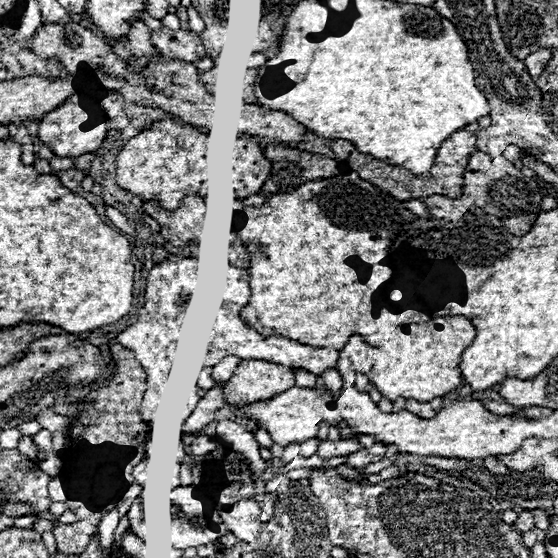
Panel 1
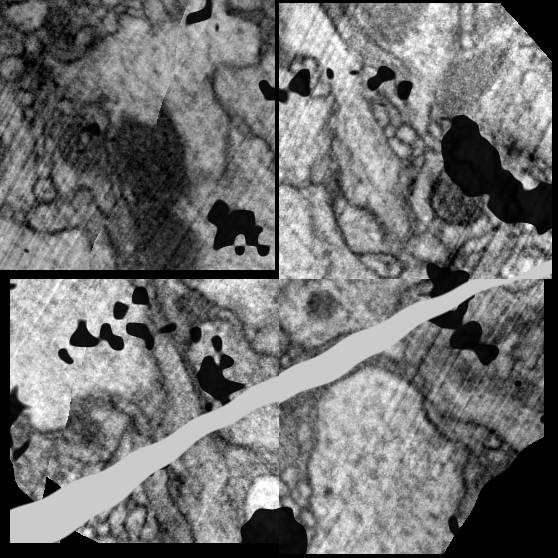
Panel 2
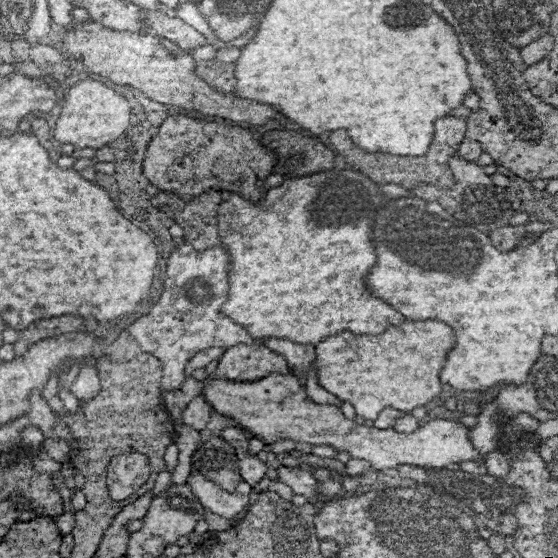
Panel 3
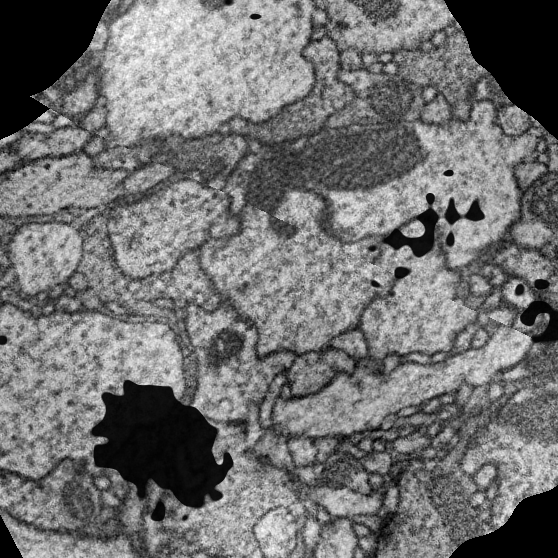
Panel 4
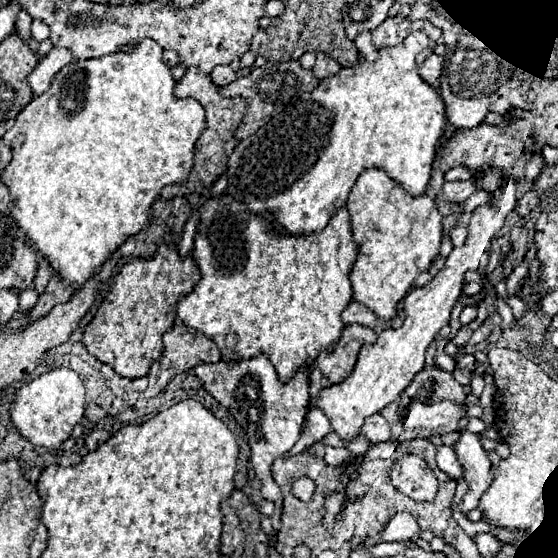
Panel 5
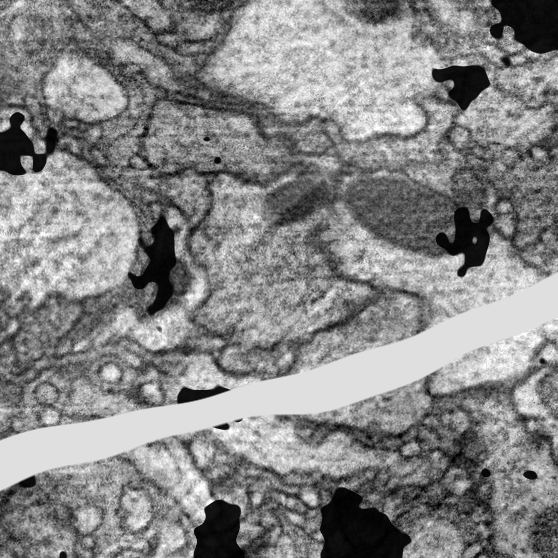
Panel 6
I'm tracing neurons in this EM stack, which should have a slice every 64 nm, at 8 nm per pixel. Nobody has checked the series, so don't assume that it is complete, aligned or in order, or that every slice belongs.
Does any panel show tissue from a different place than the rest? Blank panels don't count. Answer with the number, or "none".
none

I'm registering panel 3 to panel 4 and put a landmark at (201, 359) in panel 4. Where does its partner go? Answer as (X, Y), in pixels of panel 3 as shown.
(163, 289)

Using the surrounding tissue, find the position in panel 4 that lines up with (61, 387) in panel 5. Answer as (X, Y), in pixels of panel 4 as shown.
(65, 244)

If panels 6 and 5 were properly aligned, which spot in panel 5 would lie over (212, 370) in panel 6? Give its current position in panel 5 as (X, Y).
(338, 393)

